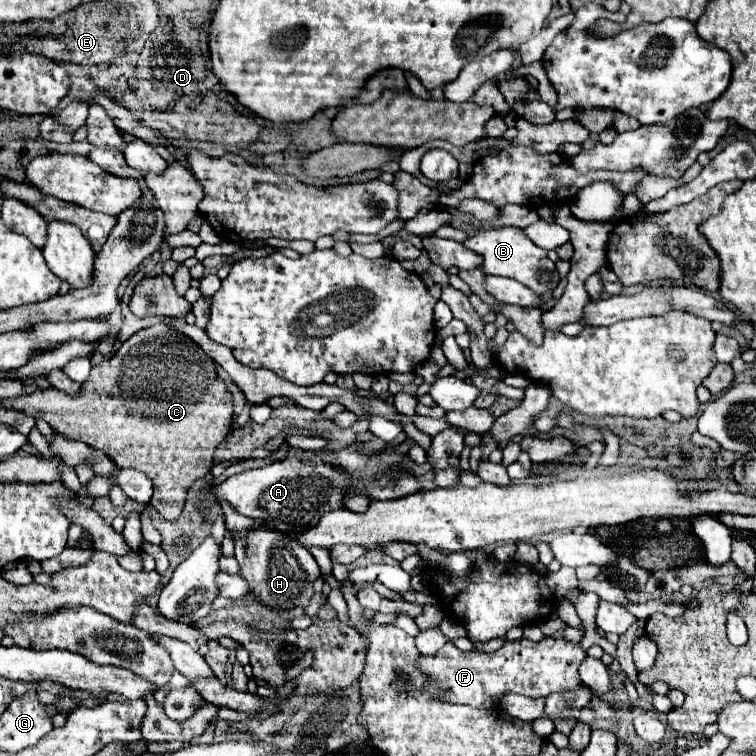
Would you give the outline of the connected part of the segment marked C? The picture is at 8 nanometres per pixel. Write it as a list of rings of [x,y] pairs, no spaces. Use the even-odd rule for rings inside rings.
[[[168,324],[144,328],[128,338],[112,358],[92,368],[88,380],[82,382],[82,388],[76,396],[68,396],[58,388],[48,388],[20,398],[8,398],[4,404],[32,418],[44,418],[54,430],[70,440],[104,450],[104,454],[118,468],[138,468],[140,472],[146,472],[154,484],[154,496],[150,504],[166,520],[176,520],[180,516],[188,488],[210,472],[212,454],[230,432],[230,420],[234,414],[232,394],[224,380],[216,374],[214,360],[206,356],[198,344]]]

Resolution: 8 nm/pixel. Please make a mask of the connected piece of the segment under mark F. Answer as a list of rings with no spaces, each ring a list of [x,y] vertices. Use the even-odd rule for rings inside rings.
[[[546,636],[540,642],[530,642],[526,638],[506,642],[494,654],[478,650],[460,652],[454,644],[446,644],[436,656],[422,656],[420,666],[422,672],[426,672],[444,688],[444,700],[490,710],[492,698],[502,698],[506,692],[524,694],[530,698],[546,698],[552,692],[576,688],[578,684],[582,684],[582,680],[578,680],[578,664],[584,658],[586,652],[576,642]]]

